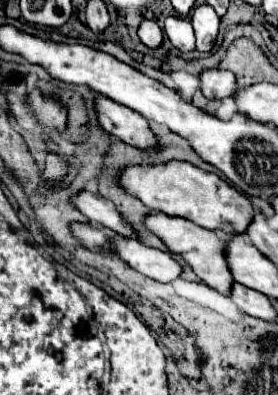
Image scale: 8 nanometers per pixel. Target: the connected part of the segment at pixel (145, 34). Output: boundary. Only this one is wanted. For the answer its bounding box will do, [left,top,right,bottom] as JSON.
[138,19,162,47]

